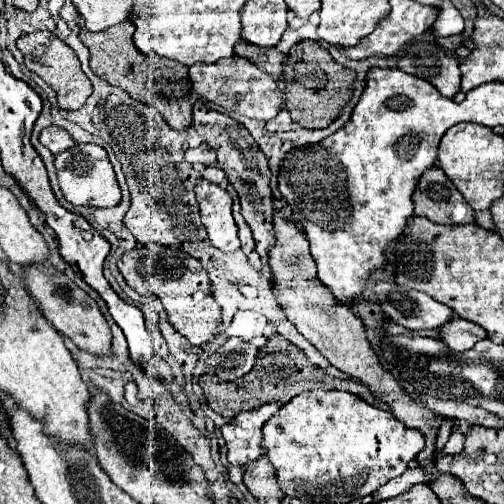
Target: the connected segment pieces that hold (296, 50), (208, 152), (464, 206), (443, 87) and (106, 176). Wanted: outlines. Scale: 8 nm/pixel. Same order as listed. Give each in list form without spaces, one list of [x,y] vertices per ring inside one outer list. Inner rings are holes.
[[[303,39],[291,47],[289,55],[285,57],[283,67],[285,79],[285,107],[291,113],[291,119],[307,129],[321,129],[327,127],[349,103],[353,95],[353,81],[355,71],[343,67],[333,61],[329,51],[321,47],[317,41]]]
[[[201,143],[201,145],[195,147],[195,149],[189,149],[187,155],[185,155],[185,159],[187,159],[189,163],[197,165],[197,167],[207,167],[207,165],[213,165],[213,163],[217,161],[215,151],[213,151],[207,143]]]
[[[439,167],[427,169],[413,193],[415,215],[423,215],[441,225],[475,223],[473,209]]]
[[[433,31],[409,41],[399,53],[397,67],[433,83],[441,95],[453,97],[459,91],[461,71],[459,61],[449,57],[435,41]]]
[[[73,145],[71,149],[55,155],[55,169],[59,177],[59,187],[71,205],[115,207],[121,199],[121,189],[117,185],[113,165],[107,159],[105,149],[99,145]]]

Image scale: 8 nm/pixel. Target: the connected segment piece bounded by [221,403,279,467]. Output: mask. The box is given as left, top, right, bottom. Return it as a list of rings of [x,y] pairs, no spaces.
[[[267,403],[255,411],[243,411],[233,417],[231,423],[221,427],[221,435],[227,443],[227,461],[235,467],[245,467],[263,455],[261,429],[271,415],[279,411],[277,403]]]

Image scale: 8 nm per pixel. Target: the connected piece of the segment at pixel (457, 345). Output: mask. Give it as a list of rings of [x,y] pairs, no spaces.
[[[453,317],[451,323],[445,323],[439,329],[439,341],[443,341],[453,351],[467,351],[485,337],[487,335],[485,335],[483,327],[479,327],[467,319],[459,319],[459,317]]]

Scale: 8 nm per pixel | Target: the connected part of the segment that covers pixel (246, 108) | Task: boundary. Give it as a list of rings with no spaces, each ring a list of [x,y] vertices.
[[[237,55],[219,59],[215,65],[203,65],[197,63],[189,67],[189,79],[193,83],[193,91],[201,95],[201,99],[221,105],[227,111],[233,111],[237,115],[257,119],[257,121],[269,121],[279,113],[279,107],[283,103],[281,89],[275,77],[261,71],[255,63],[249,63],[247,59],[241,59]]]

